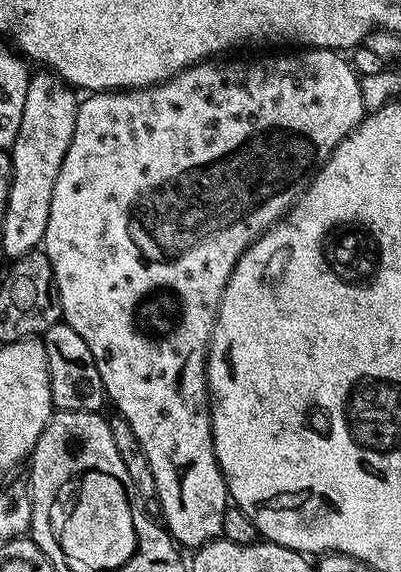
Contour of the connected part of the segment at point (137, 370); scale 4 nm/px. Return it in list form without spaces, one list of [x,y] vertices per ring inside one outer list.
[[[300,49],[300,50],[297,50],[297,51],[296,51],[296,52],[295,52],[295,53],[296,53],[296,54],[297,54],[297,55],[280,55],[280,54],[284,54],[284,53],[264,53],[264,54],[261,54],[261,55],[264,55],[264,56],[262,56],[262,57],[261,57],[261,59],[236,59],[236,60],[234,60],[234,61],[233,61],[233,63],[220,63],[220,62],[224,62],[224,61],[205,61],[205,62],[203,62],[203,63],[195,63],[195,65],[194,65],[194,66],[192,66],[192,67],[188,67],[188,68],[187,68],[187,69],[186,69],[186,70],[185,70],[185,71],[180,71],[180,72],[178,72],[178,74],[177,74],[177,75],[175,75],[175,76],[174,76],[174,77],[170,77],[170,78],[169,78],[169,79],[165,79],[165,80],[164,80],[164,82],[163,82],[163,83],[155,83],[155,84],[154,84],[154,85],[150,85],[150,86],[149,86],[149,87],[133,87],[133,88],[132,88],[132,90],[131,90],[131,91],[97,91],[97,92],[95,92],[95,93],[92,93],[92,94],[89,94],[89,95],[88,95],[88,96],[87,96],[87,97],[84,97],[84,98],[81,98],[81,99],[80,99],[80,100],[79,100],[79,103],[78,103],[78,106],[77,106],[77,108],[76,108],[76,120],[75,120],[75,121],[74,121],[74,137],[70,137],[70,149],[66,149],[66,157],[65,157],[65,158],[64,158],[64,160],[63,160],[63,161],[62,161],[62,169],[58,169],[58,181],[54,181],[54,193],[53,193],[53,194],[52,194],[52,196],[51,196],[51,197],[50,197],[50,221],[49,221],[49,222],[48,222],[48,224],[47,224],[47,225],[46,225],[46,233],[45,233],[45,234],[44,234],[44,242],[43,242],[43,244],[42,244],[42,250],[44,250],[44,251],[45,251],[45,252],[46,252],[46,254],[48,254],[48,256],[49,256],[49,257],[50,257],[50,265],[51,265],[51,266],[52,266],[52,268],[53,268],[53,269],[54,269],[54,277],[55,277],[55,278],[56,278],[56,284],[57,284],[57,285],[58,285],[58,297],[59,297],[59,298],[60,298],[60,313],[61,313],[61,316],[62,316],[62,319],[63,319],[63,322],[65,322],[65,323],[68,323],[68,324],[69,324],[69,325],[70,325],[70,329],[74,329],[74,333],[78,333],[78,337],[82,337],[82,341],[86,341],[86,345],[87,345],[87,346],[88,346],[88,348],[89,348],[89,349],[90,349],[90,354],[92,354],[92,356],[93,356],[93,357],[94,357],[94,365],[98,365],[98,377],[102,377],[102,385],[103,385],[103,386],[104,386],[104,393],[105,393],[105,396],[106,396],[106,399],[107,399],[107,402],[108,402],[108,403],[109,403],[109,404],[111,404],[111,403],[113,403],[113,405],[114,405],[114,406],[116,406],[116,408],[115,408],[115,410],[116,410],[116,411],[117,411],[117,412],[118,412],[118,413],[119,413],[119,415],[120,415],[120,416],[121,416],[121,417],[122,417],[122,418],[124,418],[124,419],[125,419],[125,421],[126,421],[126,422],[127,422],[127,423],[128,423],[128,424],[129,424],[129,425],[130,425],[130,429],[134,429],[134,437],[138,437],[138,445],[142,445],[142,449],[143,449],[143,450],[144,450],[144,452],[145,452],[145,453],[146,453],[146,461],[150,461],[150,473],[154,473],[154,485],[155,485],[155,486],[156,486],[156,497],[157,497],[157,499],[159,499],[159,501],[160,501],[160,513],[161,513],[161,516],[162,516],[162,523],[163,523],[163,526],[164,526],[164,527],[165,527],[165,528],[166,528],[166,530],[167,530],[167,532],[168,532],[168,534],[169,534],[169,535],[171,535],[171,536],[172,536],[172,538],[173,538],[173,539],[175,539],[175,540],[176,540],[176,542],[177,542],[177,544],[179,544],[179,546],[180,546],[180,547],[181,547],[181,548],[184,548],[184,549],[187,549],[187,547],[192,547],[192,548],[191,548],[191,549],[199,549],[199,548],[201,548],[201,547],[203,547],[203,546],[204,546],[204,544],[206,544],[206,543],[210,543],[210,542],[212,542],[212,540],[213,540],[213,539],[219,539],[219,538],[221,538],[221,536],[222,536],[222,517],[223,517],[223,516],[224,516],[224,514],[225,514],[225,513],[226,513],[226,509],[227,509],[227,508],[228,508],[228,507],[229,507],[229,505],[230,505],[230,496],[229,496],[229,494],[228,494],[228,486],[227,486],[227,485],[226,485],[226,481],[225,481],[225,480],[224,480],[224,474],[222,474],[222,472],[220,472],[220,466],[219,466],[219,465],[218,465],[218,461],[217,461],[217,460],[216,460],[216,454],[215,454],[215,453],[214,453],[214,441],[213,441],[213,440],[212,440],[212,408],[211,408],[211,406],[210,406],[210,392],[209,392],[209,390],[208,390],[208,343],[209,343],[209,342],[210,342],[210,340],[212,340],[212,330],[213,330],[213,329],[214,329],[214,325],[215,325],[215,324],[216,324],[216,310],[218,310],[218,309],[219,309],[219,307],[220,307],[220,302],[221,302],[221,301],[222,301],[222,293],[223,293],[223,292],[224,292],[224,290],[225,290],[225,289],[226,289],[226,285],[227,285],[227,284],[228,284],[228,282],[229,282],[229,281],[230,281],[230,273],[231,273],[231,272],[232,272],[232,270],[233,270],[233,269],[234,269],[234,265],[235,265],[235,264],[236,264],[236,263],[237,263],[237,261],[238,261],[238,260],[239,260],[239,259],[240,259],[240,258],[241,258],[241,257],[243,257],[243,255],[244,255],[244,251],[245,251],[245,250],[246,250],[246,248],[247,248],[247,247],[248,247],[248,246],[250,246],[250,244],[251,244],[251,243],[252,243],[252,242],[254,242],[254,241],[255,241],[255,240],[256,240],[256,239],[258,239],[258,238],[260,238],[260,236],[261,236],[261,235],[263,235],[263,234],[264,234],[264,232],[266,232],[266,231],[268,231],[268,230],[269,230],[269,229],[270,229],[270,228],[272,228],[272,227],[273,227],[273,226],[274,226],[274,225],[275,225],[275,223],[278,223],[278,222],[280,222],[280,220],[281,220],[281,219],[283,219],[283,218],[284,218],[284,216],[285,216],[285,215],[287,215],[287,214],[288,214],[288,212],[289,212],[289,211],[291,211],[291,209],[292,209],[292,206],[294,206],[294,204],[295,204],[295,203],[296,203],[296,201],[297,201],[297,199],[299,199],[299,198],[300,198],[300,196],[301,196],[301,195],[303,195],[303,193],[304,193],[304,191],[305,191],[305,189],[307,189],[307,188],[308,188],[308,186],[309,186],[309,185],[310,185],[310,184],[312,184],[312,179],[313,179],[313,178],[314,178],[314,177],[315,177],[315,175],[317,175],[317,174],[318,174],[318,173],[319,173],[319,171],[320,171],[320,166],[321,166],[321,165],[322,165],[322,164],[324,164],[324,162],[325,162],[325,161],[326,161],[326,160],[328,160],[328,158],[329,158],[329,157],[330,157],[330,153],[334,153],[334,149],[335,149],[335,148],[336,148],[336,146],[338,146],[338,145],[339,145],[339,144],[340,144],[340,142],[342,142],[342,141],[343,141],[343,140],[344,140],[344,139],[345,139],[345,138],[346,138],[346,137],[347,137],[347,135],[348,135],[348,134],[350,134],[350,133],[351,133],[351,132],[352,132],[352,131],[353,131],[353,129],[355,129],[355,127],[356,127],[356,126],[357,126],[357,125],[358,125],[358,124],[360,124],[360,123],[361,123],[361,121],[363,121],[363,119],[364,119],[364,116],[365,116],[365,114],[366,114],[366,108],[365,108],[365,105],[364,105],[364,102],[363,102],[363,101],[362,101],[362,89],[361,89],[361,88],[360,88],[360,80],[361,80],[361,76],[359,76],[359,75],[357,75],[357,74],[356,74],[356,70],[354,70],[354,68],[353,68],[353,67],[352,67],[352,64],[351,64],[351,62],[349,62],[349,60],[348,60],[348,59],[347,59],[347,58],[345,58],[345,56],[344,56],[344,55],[343,55],[343,54],[341,54],[341,52],[339,52],[339,51],[326,51],[326,50],[323,50],[323,49]]]

